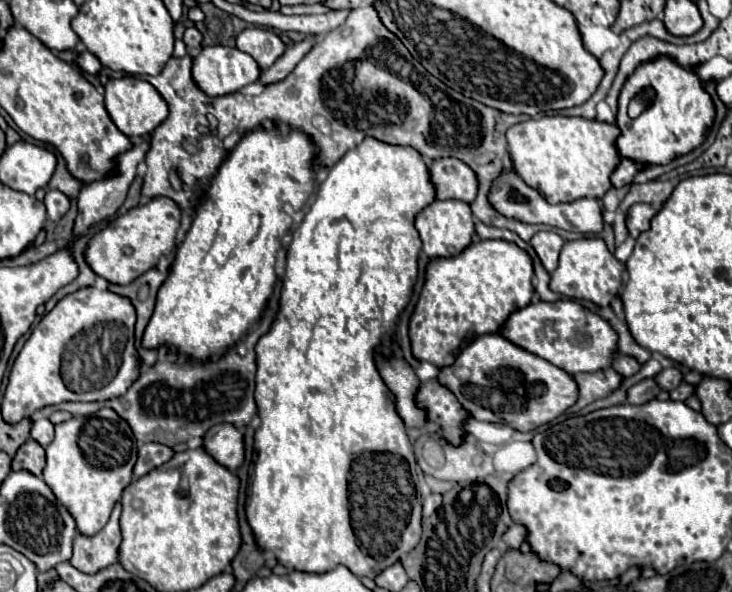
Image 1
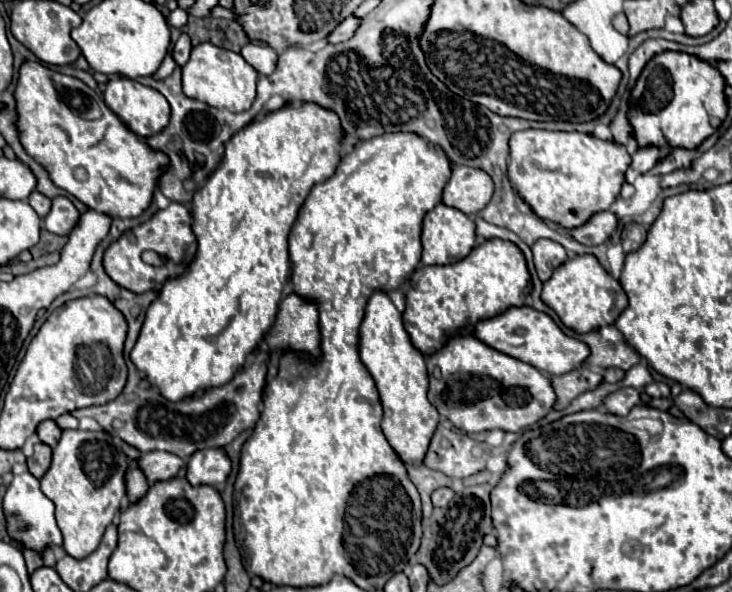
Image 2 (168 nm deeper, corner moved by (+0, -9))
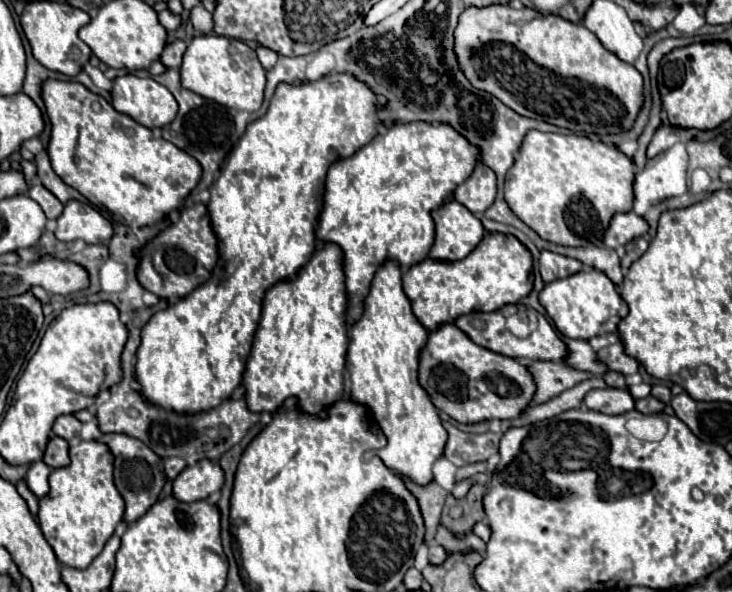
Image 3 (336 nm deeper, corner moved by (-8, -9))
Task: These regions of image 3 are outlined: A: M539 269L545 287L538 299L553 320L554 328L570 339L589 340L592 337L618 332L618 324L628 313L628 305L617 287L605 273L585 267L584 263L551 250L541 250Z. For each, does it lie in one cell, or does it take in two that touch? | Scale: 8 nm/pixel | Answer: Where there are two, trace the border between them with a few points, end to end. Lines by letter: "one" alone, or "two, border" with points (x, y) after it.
A: two, border (585, 267), (572, 274), (546, 283)

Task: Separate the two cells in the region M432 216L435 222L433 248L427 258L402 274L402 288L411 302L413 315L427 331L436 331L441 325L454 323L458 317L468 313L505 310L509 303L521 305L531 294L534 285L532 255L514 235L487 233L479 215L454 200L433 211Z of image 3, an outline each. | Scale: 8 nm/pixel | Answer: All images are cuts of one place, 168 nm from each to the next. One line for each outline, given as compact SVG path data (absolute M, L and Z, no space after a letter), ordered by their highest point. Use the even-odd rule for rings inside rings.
M449 201L433 211L435 240L430 259L459 261L470 255L486 235L479 215L471 213L457 201Z
M486 233L477 248L459 261L439 261L428 256L421 263L403 271L402 288L411 302L411 310L417 321L427 329L436 331L441 325L454 323L458 317L474 312L505 310L509 303L523 303L533 289L533 259L529 249L514 235Z

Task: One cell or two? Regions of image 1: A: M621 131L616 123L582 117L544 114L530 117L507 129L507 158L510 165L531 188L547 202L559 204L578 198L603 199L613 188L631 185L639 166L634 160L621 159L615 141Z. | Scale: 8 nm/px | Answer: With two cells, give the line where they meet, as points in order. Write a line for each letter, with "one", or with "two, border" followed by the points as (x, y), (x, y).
A: two, border (621, 159), (609, 176), (611, 187)

